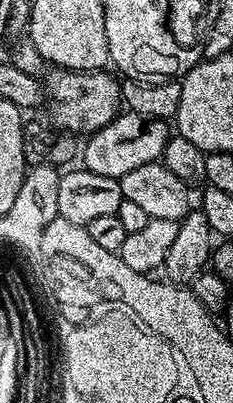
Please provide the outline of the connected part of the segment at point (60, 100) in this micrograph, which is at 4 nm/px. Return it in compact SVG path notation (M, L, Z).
M53 69L44 76L43 95L47 100L47 107L49 103L49 115L53 118L51 123L54 128L74 137L88 137L93 132L103 129L103 125L107 125L117 116L123 107L121 83L113 80L107 72L105 69L100 71Z

